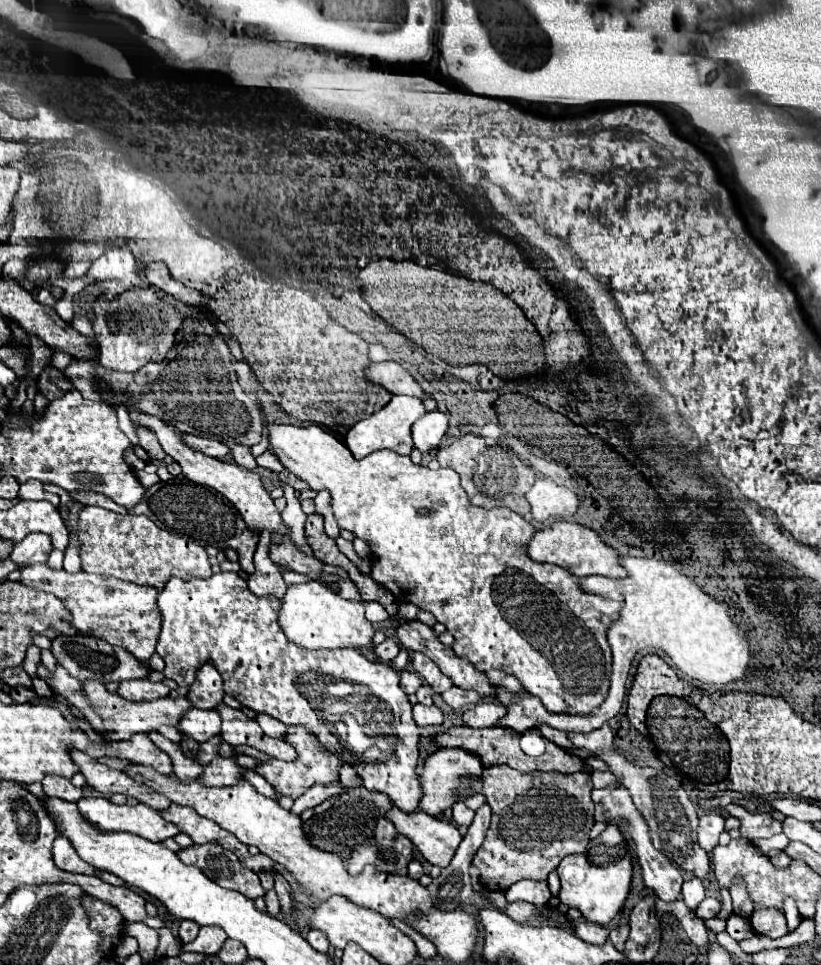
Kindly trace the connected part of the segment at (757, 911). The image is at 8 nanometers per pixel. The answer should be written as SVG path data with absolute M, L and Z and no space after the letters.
M754 906L754 912L748 916L748 920L750 920L754 932L764 934L768 938L782 938L790 932L788 924L786 924L786 916L782 914L782 910Z

